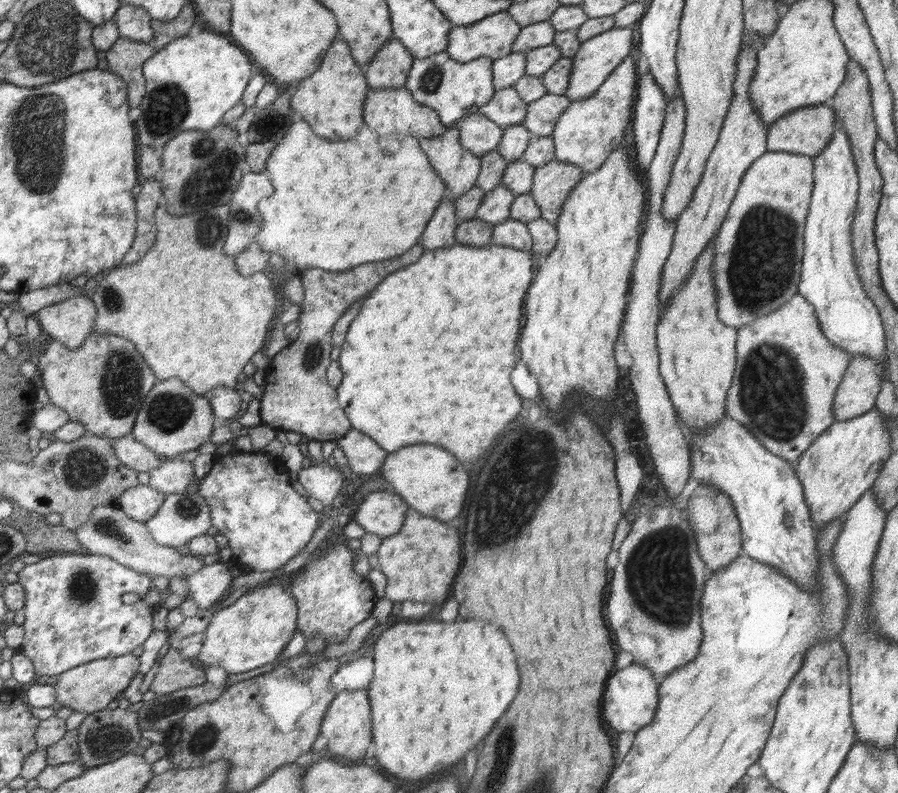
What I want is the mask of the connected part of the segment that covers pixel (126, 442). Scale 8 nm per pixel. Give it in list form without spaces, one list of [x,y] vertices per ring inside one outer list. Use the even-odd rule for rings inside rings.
[[[131,434],[113,439],[113,447],[122,464],[136,469],[138,472],[149,472],[157,467],[162,458],[152,452],[145,444],[138,442]]]

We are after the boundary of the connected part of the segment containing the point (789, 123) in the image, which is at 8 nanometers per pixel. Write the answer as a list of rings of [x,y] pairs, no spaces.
[[[829,103],[797,108],[781,116],[768,127],[767,150],[770,152],[792,152],[816,158],[832,140],[837,116]]]

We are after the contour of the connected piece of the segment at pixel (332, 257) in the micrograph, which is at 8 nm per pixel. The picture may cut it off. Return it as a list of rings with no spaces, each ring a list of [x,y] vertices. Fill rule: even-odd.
[[[296,117],[270,153],[265,171],[269,172],[276,192],[259,202],[262,224],[259,234],[262,236],[258,236],[256,242],[268,256],[276,254],[283,258],[286,273],[294,276],[308,268],[350,271],[364,264],[404,255],[417,247],[424,226],[428,226],[434,211],[441,204],[444,190],[448,190],[420,141],[396,140],[394,150],[382,152],[378,146],[378,133],[366,124],[361,126],[352,140],[328,142],[326,138],[320,138],[308,122]]]

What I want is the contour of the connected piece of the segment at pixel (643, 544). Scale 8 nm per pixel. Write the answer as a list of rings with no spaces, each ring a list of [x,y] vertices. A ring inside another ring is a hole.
[[[675,507],[644,509],[632,522],[630,532],[618,548],[619,562],[612,570],[610,596],[607,597],[607,619],[614,629],[618,646],[632,654],[633,662],[649,668],[662,680],[676,668],[697,657],[703,639],[700,601],[704,583],[710,578],[706,563],[698,552],[695,532],[684,521],[683,512]]]

